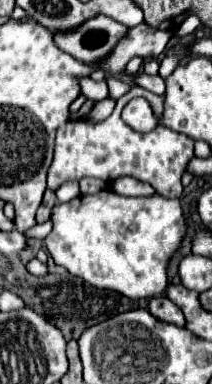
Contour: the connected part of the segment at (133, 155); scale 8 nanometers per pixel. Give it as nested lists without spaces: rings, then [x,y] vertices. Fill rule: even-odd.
[[[131,87],[131,91],[117,101],[115,111],[105,121],[91,123],[89,119],[75,119],[63,123],[57,129],[55,159],[49,167],[49,179],[47,179],[51,191],[57,191],[65,181],[79,181],[83,177],[97,177],[103,181],[115,181],[119,177],[135,177],[153,185],[155,191],[167,199],[181,197],[183,193],[181,175],[187,171],[187,163],[193,159],[193,139],[165,127],[157,127],[153,133],[131,131],[131,127],[127,127],[121,119],[121,109],[133,97],[145,97],[157,115],[163,109],[163,99],[165,99],[163,95],[155,95],[141,87]]]

